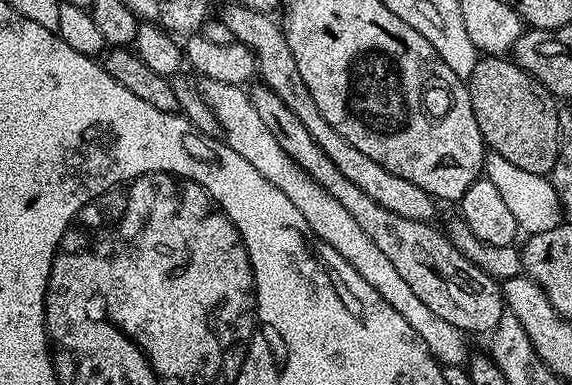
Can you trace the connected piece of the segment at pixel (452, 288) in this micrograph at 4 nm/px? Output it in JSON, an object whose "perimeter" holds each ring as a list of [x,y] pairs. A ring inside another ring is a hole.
{"perimeter":[[[263,83],[253,84],[251,88],[247,90],[250,103],[254,103],[254,111],[258,111],[270,135],[278,139],[278,147],[282,147],[282,151],[286,151],[286,155],[290,155],[290,159],[302,167],[302,171],[310,174],[311,179],[326,189],[338,203],[342,203],[346,211],[350,211],[358,227],[362,227],[366,236],[386,254],[386,259],[390,259],[390,264],[401,273],[414,295],[418,295],[418,299],[422,299],[422,303],[426,303],[434,315],[446,319],[446,323],[454,323],[454,327],[465,334],[490,334],[506,312],[504,294],[496,278],[486,275],[478,266],[470,263],[470,259],[461,255],[441,230],[439,233],[435,229],[435,224],[402,219],[402,215],[386,211],[382,203],[374,203],[374,199],[338,171],[338,167],[314,141],[310,131],[306,131],[294,111],[290,111],[290,107],[286,107],[286,103],[282,103],[274,91],[270,91]]]}

